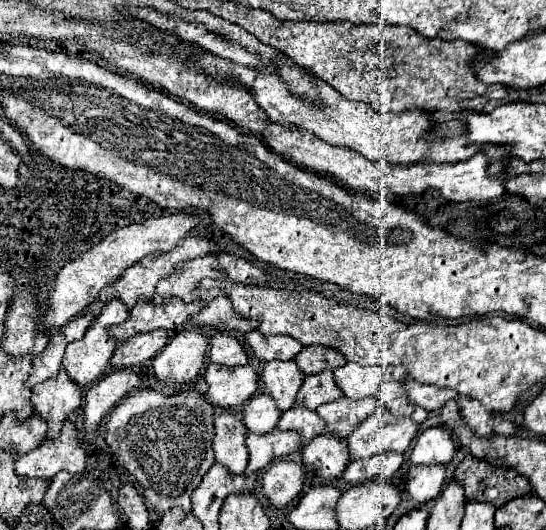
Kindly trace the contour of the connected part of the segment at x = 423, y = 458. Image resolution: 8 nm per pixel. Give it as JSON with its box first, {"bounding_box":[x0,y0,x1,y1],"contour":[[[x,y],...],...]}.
{"bounding_box":[410,426,456,464],"contour":[[[432,426],[424,430],[410,454],[412,464],[448,464],[454,458],[456,444],[452,440],[450,430],[442,426]]]}

